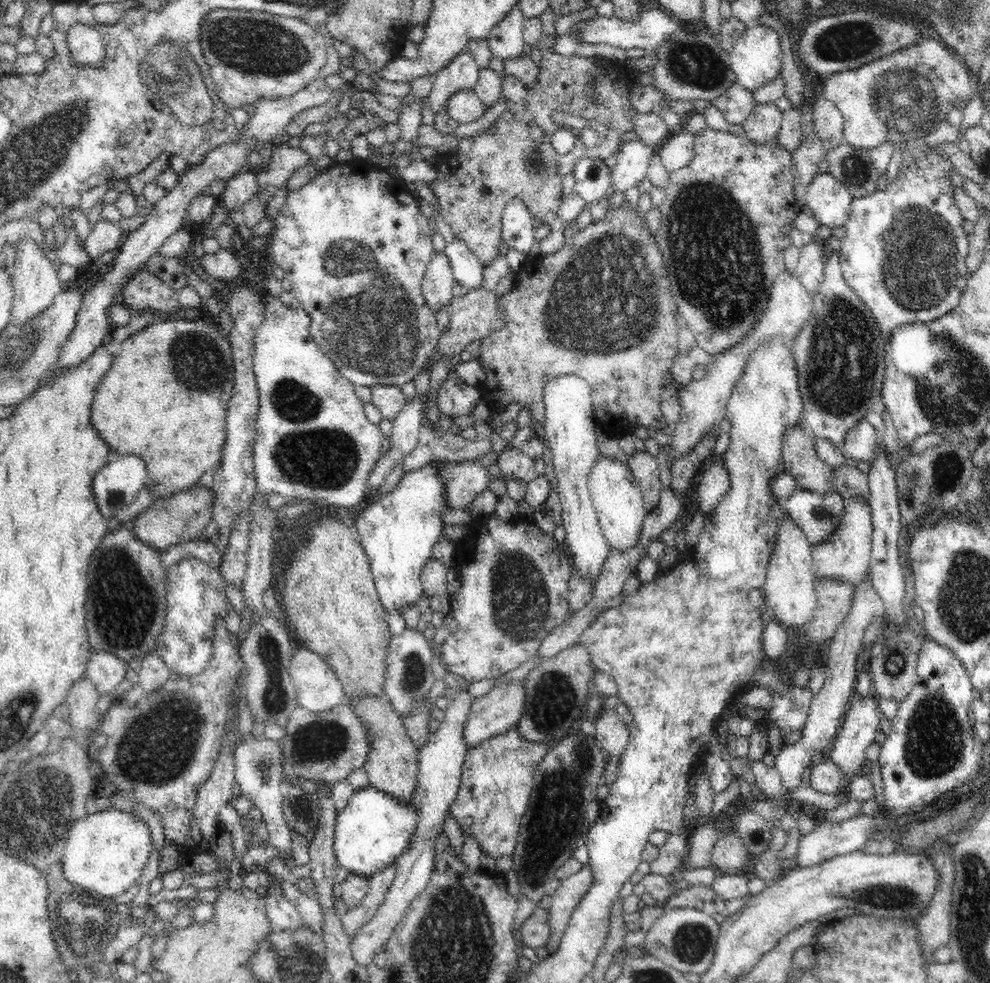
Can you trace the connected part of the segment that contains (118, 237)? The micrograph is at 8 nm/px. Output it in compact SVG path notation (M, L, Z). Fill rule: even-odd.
M98 220L91 227L84 249L94 261L104 252L118 250L124 242L126 233L118 221L105 222L104 220Z

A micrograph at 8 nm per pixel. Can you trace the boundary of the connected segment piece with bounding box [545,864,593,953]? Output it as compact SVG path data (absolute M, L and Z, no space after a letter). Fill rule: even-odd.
M584 865L576 874L571 874L561 881L560 886L551 896L552 902L548 911L549 937L545 944L549 952L554 952L561 941L562 933L568 928L568 920L582 900L583 894L590 888L593 876L590 865Z

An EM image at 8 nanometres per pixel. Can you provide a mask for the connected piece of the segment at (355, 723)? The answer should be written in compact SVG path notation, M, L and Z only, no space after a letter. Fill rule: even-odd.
M346 704L322 713L312 713L298 706L289 717L286 734L279 745L282 753L282 786L286 781L303 778L330 785L346 780L353 770L362 769L369 753L366 726Z

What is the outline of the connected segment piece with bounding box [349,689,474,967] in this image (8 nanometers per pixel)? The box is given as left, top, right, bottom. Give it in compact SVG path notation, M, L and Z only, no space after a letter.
M467 689L458 692L450 701L448 709L445 711L446 717L440 723L440 727L428 737L427 743L419 752L418 782L416 784L416 794L418 795L416 830L414 830L409 846L405 848L405 852L396 858L396 876L386 893L384 902L378 907L372 920L350 938L349 947L353 960L365 967L367 964L373 964L374 954L384 950L386 942L394 933L398 922L402 921L410 903L426 888L430 880L434 870L434 845L436 839L443 833L444 818L449 812L449 806L457 798L461 784L462 766L467 752L462 731L466 726L472 702L474 702L474 698L470 696Z

